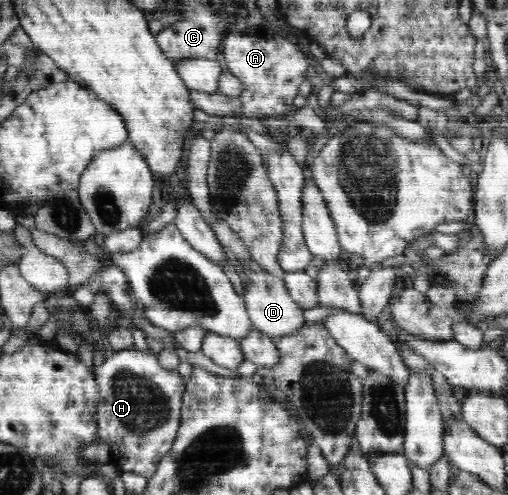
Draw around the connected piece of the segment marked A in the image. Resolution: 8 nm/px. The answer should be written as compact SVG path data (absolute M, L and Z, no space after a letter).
M233 32L225 35L221 51L226 58L228 70L240 79L243 89L239 94L241 100L240 117L264 119L267 117L284 117L293 114L298 108L294 106L294 98L298 96L300 84L310 78L310 64L306 54L302 52L297 41L277 32L265 38L247 32Z

